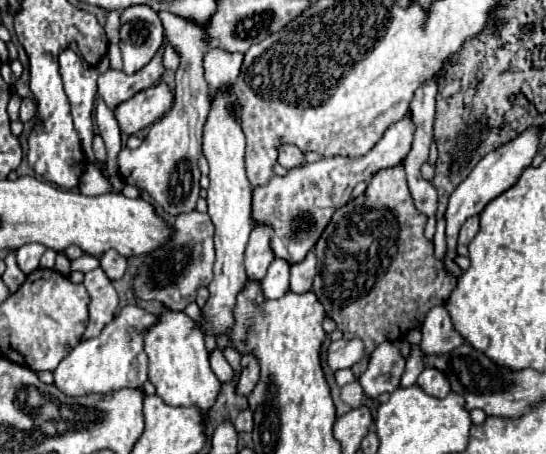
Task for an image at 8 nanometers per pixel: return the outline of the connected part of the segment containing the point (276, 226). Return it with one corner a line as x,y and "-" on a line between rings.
404,117
392,123
382,135
382,139
364,157
358,159
330,157
320,159
316,163
302,163
290,169
284,177
274,175
266,185
254,187
252,221
264,223
274,229
274,235
270,239
270,249
274,251
274,257
284,259
290,265
302,263
318,243
320,235
324,233
336,209
344,207
350,201
354,185
360,181
370,181
372,175
378,173
380,169
388,169
404,161
404,157
412,147
414,131
416,127
412,117

